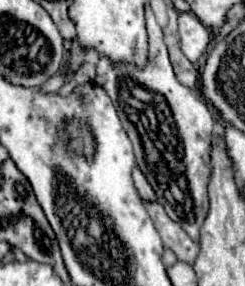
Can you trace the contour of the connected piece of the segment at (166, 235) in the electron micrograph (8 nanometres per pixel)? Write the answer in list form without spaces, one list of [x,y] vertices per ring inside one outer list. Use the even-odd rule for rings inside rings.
[[[143,200],[143,206],[145,206],[147,214],[151,216],[155,228],[157,228],[157,232],[159,232],[159,236],[163,240],[163,246],[169,248],[169,250],[173,250],[175,256],[177,256],[177,260],[193,264],[195,258],[197,258],[197,254],[199,254],[199,244],[195,244],[183,232],[183,228],[165,214],[165,210],[163,210],[163,206],[159,202],[145,202]]]

